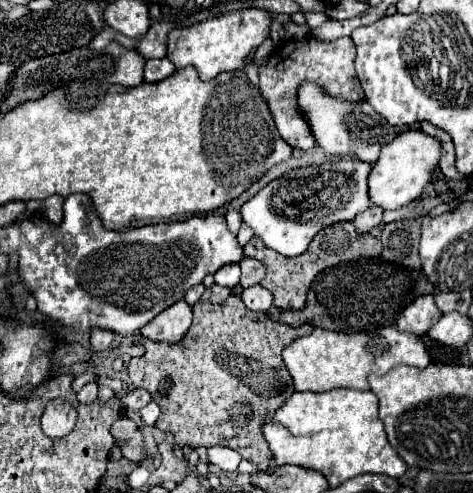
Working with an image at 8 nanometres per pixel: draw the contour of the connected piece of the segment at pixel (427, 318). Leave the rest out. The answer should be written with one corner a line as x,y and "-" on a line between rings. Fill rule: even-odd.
420,296
416,298
396,320
396,326
400,332
410,332
410,334
426,334
430,326
436,324
436,320
442,316
438,306
434,304
434,296

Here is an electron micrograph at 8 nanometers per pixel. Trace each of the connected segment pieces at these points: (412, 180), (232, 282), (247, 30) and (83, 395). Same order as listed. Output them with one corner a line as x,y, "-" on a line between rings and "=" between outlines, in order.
406,130
398,134
390,144
382,146
380,158
376,160
376,164
372,164
368,176
370,202
384,210
408,206
422,194
424,186
430,182
438,160
440,160
440,144
432,136
424,134
422,130
=
228,264
226,268
222,268
220,272
214,274
214,280
218,286
226,286
226,288
234,288
240,280
240,266
236,264
=
262,8
236,10
230,14
220,14
212,20
192,24
188,28
176,28
168,36
168,58
174,62
176,70
194,66
200,80
212,80
220,72
242,70
250,62
250,54
270,36
272,14
=
90,382
90,384
86,384
80,392
78,392
78,400
82,400
84,404
90,404
90,402
94,402
98,398
98,386
94,384
94,382

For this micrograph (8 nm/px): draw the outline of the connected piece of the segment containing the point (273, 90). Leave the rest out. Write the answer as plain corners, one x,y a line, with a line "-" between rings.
342,36
334,42
322,42
318,38
304,38
300,42
288,42
284,44
284,50
274,50
268,64
260,68
260,88
262,94
274,114
276,128
280,130
280,136
292,146
300,150
312,150
314,138
310,136
310,128
306,128
306,120
302,120
302,114
296,106
296,88
302,84
302,80
316,80
330,92
332,96
344,96
348,100
362,100
362,88
358,82
358,76
354,72
354,58
356,48
348,36

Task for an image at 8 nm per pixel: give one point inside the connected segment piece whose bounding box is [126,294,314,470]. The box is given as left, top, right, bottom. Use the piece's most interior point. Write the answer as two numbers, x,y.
229,369

